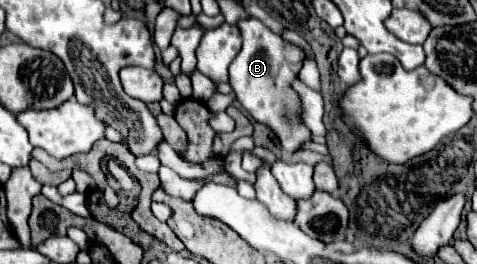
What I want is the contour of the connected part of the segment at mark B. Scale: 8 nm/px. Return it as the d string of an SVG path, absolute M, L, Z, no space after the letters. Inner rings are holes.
M257 19L239 21L237 27L243 35L243 47L229 67L229 83L233 85L233 93L257 123L267 125L275 133L287 153L295 153L303 143L311 141L311 133L309 127L305 127L305 123L301 121L301 101L287 79L297 77L303 67L305 55L301 47L275 35ZM281 69L285 69L285 85L281 85Z

